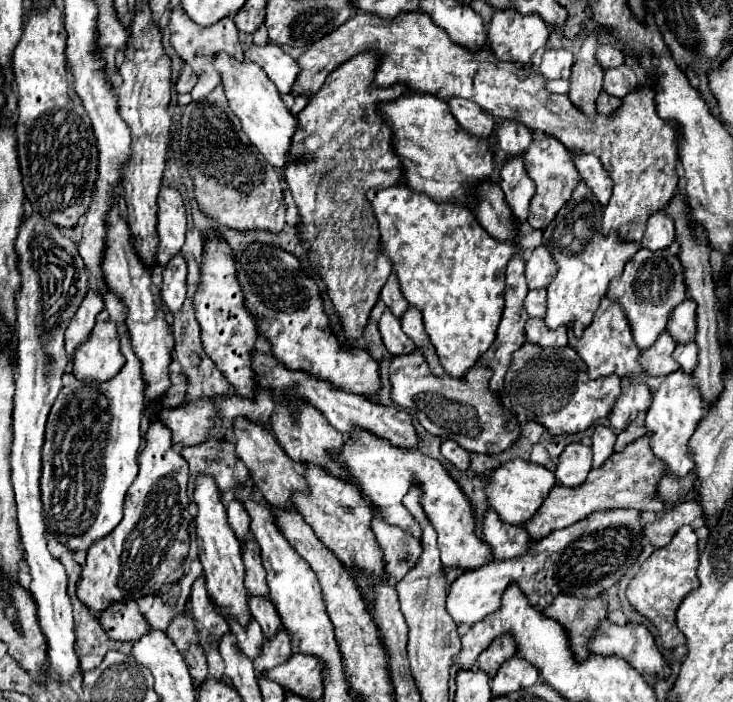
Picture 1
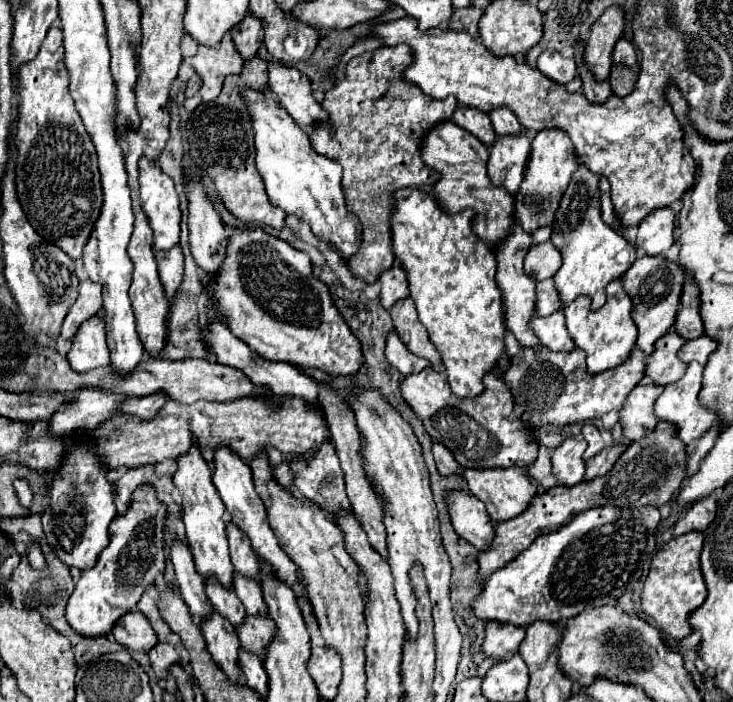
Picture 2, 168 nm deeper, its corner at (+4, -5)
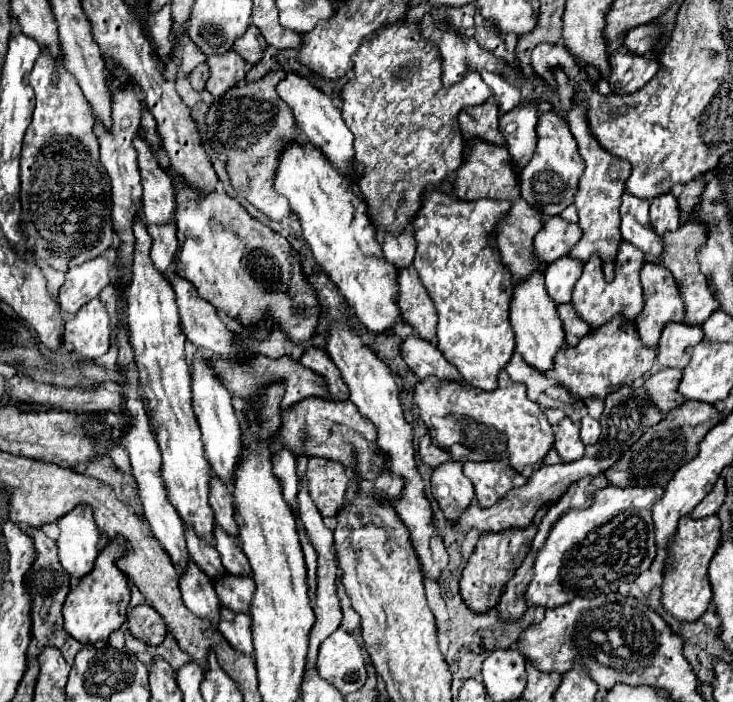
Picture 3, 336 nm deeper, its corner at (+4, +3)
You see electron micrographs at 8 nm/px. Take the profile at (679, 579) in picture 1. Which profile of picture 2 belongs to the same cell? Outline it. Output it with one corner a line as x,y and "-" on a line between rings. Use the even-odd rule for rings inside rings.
688,532
678,538
672,538
664,546
664,550
654,554
650,574
642,590
642,610
656,620
660,630
664,630
676,640
682,640
692,632
688,618
698,606
702,606
702,602
708,596
704,576
700,570
702,546
704,546
702,532

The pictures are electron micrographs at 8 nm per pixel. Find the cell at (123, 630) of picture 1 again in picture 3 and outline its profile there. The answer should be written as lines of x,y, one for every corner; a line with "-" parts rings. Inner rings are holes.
148,604
128,610
126,626
134,638
140,638
150,646
158,646
166,636
166,624
162,616

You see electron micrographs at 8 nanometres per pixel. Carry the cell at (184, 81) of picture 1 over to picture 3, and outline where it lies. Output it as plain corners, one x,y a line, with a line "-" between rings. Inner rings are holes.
200,64
196,66
196,70
190,74
190,82
192,82
192,88
194,90
204,90
204,84
208,80
208,66
206,64

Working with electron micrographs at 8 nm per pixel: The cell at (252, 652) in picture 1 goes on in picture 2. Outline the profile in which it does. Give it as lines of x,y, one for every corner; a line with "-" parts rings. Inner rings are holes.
210,576
206,578
206,596
210,600
210,604
232,622
232,626
236,626
238,622
242,622
242,618
246,616
246,608
242,606
242,602
238,600
238,596
234,594
232,588
226,590
226,586
222,586
218,582
218,578

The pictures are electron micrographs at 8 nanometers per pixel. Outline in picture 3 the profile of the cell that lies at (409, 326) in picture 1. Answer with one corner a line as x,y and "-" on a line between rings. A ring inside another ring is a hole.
414,266
402,270
402,274
398,274
396,280
398,280
396,304
402,312
402,318
414,328
414,332
420,338
434,342
436,340
436,310

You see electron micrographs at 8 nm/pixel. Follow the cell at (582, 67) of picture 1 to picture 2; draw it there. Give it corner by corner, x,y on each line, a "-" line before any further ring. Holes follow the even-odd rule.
612,4
590,28
590,38
586,40
586,64
594,70
594,76
602,80
608,78
612,66
614,44
624,34
624,10

